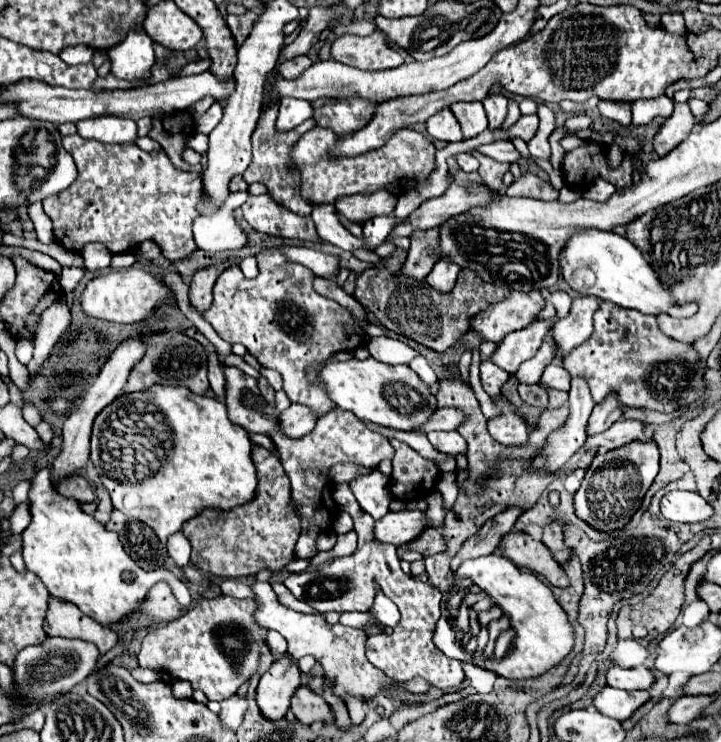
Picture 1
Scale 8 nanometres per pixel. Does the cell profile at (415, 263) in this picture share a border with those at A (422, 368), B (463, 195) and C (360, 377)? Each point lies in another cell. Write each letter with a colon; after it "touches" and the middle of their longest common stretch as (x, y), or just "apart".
A: apart
B: touches (423, 229)
C: apart

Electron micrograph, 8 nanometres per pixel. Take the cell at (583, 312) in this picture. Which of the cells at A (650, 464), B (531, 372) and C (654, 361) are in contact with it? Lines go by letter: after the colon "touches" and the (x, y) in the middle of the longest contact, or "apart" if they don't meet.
A: apart
B: touches (554, 344)
C: touches (590, 335)

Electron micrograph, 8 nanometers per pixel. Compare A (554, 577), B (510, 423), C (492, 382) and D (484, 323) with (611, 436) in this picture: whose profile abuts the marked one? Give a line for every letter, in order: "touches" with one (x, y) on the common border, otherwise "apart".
A: apart
B: apart
C: apart
D: apart

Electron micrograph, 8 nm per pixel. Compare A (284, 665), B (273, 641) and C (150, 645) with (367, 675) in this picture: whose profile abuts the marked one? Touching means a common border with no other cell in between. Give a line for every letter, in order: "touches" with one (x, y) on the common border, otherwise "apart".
A: touches (291, 657)
B: touches (281, 635)
C: touches (253, 618)

